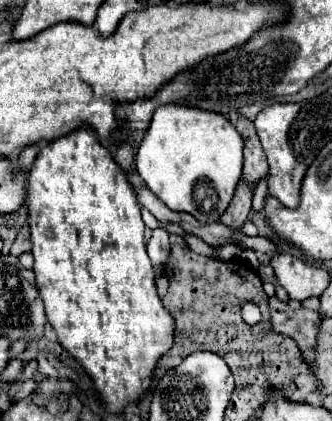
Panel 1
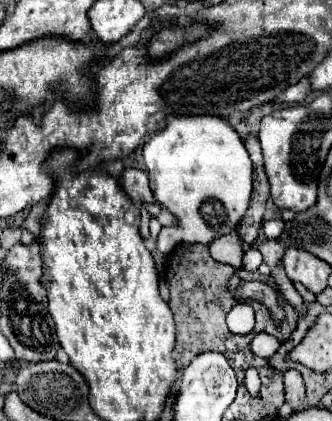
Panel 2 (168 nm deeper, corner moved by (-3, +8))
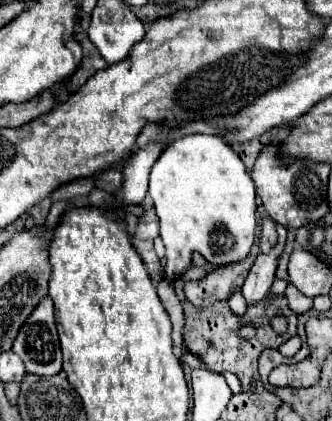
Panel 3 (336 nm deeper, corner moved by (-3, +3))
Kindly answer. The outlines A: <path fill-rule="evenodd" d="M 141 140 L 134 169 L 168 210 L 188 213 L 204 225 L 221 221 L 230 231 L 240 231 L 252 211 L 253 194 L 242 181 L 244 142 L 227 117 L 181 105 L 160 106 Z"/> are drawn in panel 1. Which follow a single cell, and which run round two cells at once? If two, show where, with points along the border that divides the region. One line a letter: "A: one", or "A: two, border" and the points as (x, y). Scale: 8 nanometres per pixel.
A: two, border (241, 180), (236, 186), (228, 206), (220, 216), (220, 220)

